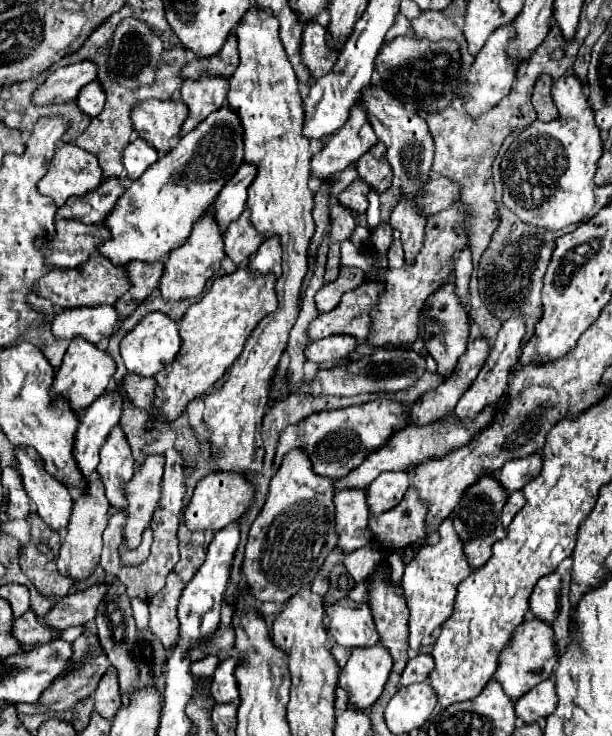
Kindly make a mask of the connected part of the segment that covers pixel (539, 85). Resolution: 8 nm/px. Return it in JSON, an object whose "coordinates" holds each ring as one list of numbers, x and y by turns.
{"coordinates":[[542,74,536,80,534,92,532,92,534,110,538,114,538,120,542,120,542,122,550,122,558,116,558,108,556,108,552,96,550,96,550,88,552,88,552,78,548,74]]}

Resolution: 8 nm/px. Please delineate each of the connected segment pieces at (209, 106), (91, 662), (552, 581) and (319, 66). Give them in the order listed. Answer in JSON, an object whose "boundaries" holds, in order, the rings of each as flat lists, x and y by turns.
{"boundaries":[[[204,76,204,80,186,80,180,88,182,102,188,106,188,118,182,124,178,138,192,132,208,114,222,108,224,98,228,94,228,80,220,80,220,76]],[[104,654,100,656,86,656,82,660,82,666,48,688,44,696,36,704,18,704,18,712,22,714,42,714,42,712,60,712,60,710,72,710,76,702,88,698,94,690,98,680,104,672,110,668,110,660,106,660]],[[556,572,544,576,534,586,530,596,530,610,534,618,552,624,558,614,558,592,560,592,560,576]],[[308,22,302,32,300,42,300,56,306,68,310,70,312,78,320,78,324,72,330,72,332,64,336,62,336,56,340,52,328,52,326,40,326,28,318,22]]]}

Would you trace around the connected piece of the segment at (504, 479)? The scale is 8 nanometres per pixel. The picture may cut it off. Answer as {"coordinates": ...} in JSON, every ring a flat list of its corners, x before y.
{"coordinates":[[536,452,536,456,526,456,524,460,514,460,504,464,504,468,500,470,500,484,502,488,510,494,516,490,522,490,524,484,528,484,532,478,538,476,540,472,540,454]]}

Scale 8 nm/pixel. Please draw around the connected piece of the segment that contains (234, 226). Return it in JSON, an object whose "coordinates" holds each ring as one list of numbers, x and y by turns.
{"coordinates":[[248,208,234,220,228,230,224,232,224,250,234,260,236,266,242,266,262,244,262,236,252,228]]}

